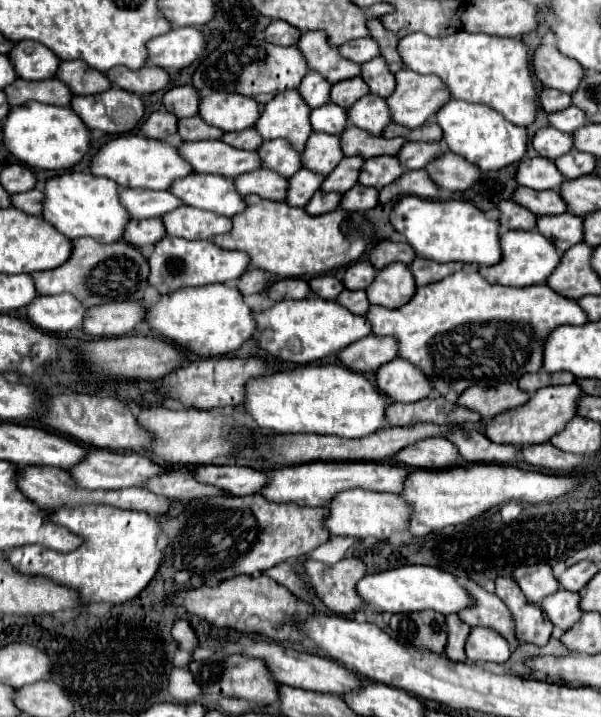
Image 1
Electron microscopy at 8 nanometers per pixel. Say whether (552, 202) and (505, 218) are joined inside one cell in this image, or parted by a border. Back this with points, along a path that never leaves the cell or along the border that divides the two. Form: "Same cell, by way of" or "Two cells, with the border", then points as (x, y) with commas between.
Two cells, with the border (511, 200), (518, 202), (526, 209), (530, 209), (538, 217)

